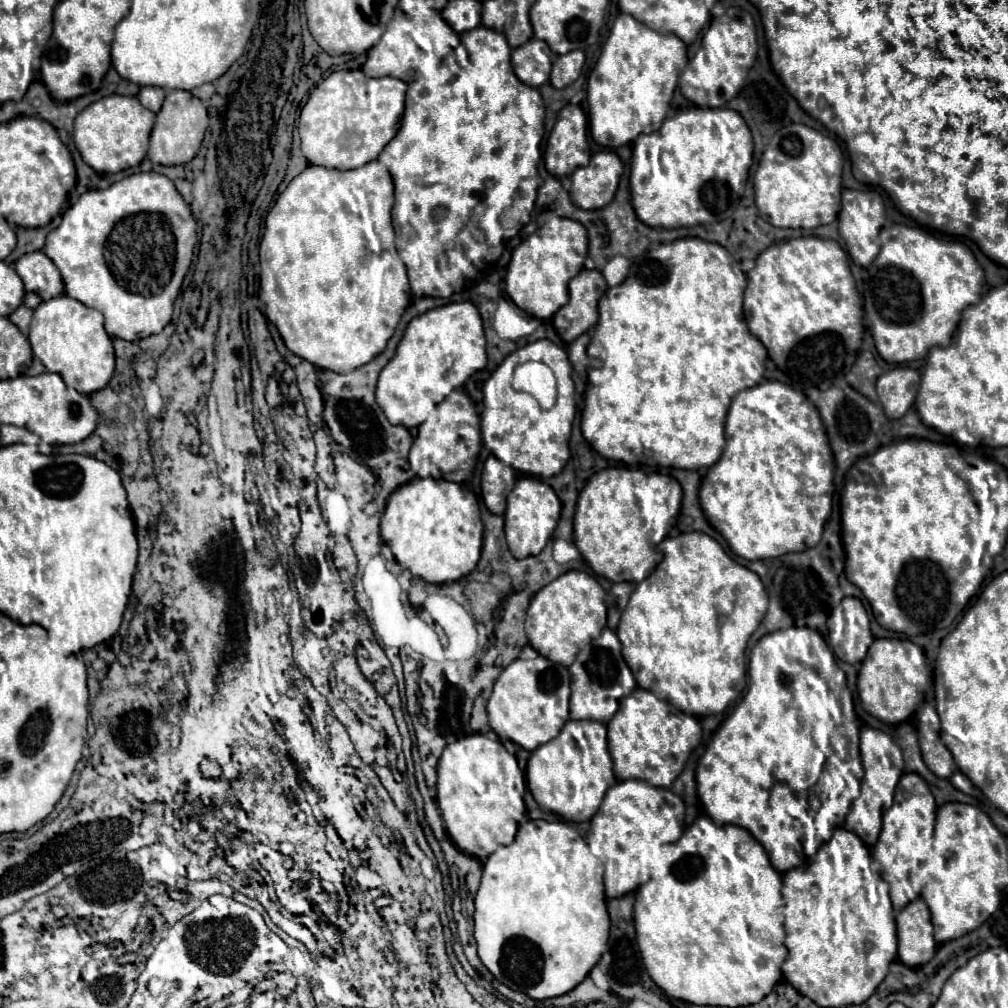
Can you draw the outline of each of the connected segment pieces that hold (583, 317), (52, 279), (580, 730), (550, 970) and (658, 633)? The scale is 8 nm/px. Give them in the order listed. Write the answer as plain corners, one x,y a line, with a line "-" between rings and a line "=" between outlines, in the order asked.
582,269
569,282
569,302
553,316
553,326
563,342
573,342
597,322
597,302
607,290
599,270
=
43,252
23,254
15,262
15,270
25,284
25,290
39,294
43,300
61,296
65,290
57,266
=
567,720
561,734
531,752
527,762
527,786
535,802
569,822
587,822
597,812
607,788
617,782
607,750
607,728
595,720
=
529,819
519,826
513,844
497,848
487,858
473,918
477,954
499,982
535,1000
563,996
585,980
607,948
611,924
603,892
603,866
569,824
=
689,532
689,534
679,534
675,538
665,538
659,546
657,546
659,552
663,552
663,560
661,564
655,568
655,572
645,578
643,582
639,582
635,586
635,592
631,594
631,600
625,608
625,612
621,614
621,622
617,626
617,636
623,644
623,658
625,662
629,664
637,684
645,690
651,690
653,694
661,696
665,702
669,702
671,706
675,706
677,710
685,712
685,714
691,714
691,716
711,716
711,714
719,714
723,712
729,702
737,700
739,694
743,692
745,688
745,648
747,648
747,642
749,642
749,636
757,630
759,622
763,620
765,612
767,612
767,592
765,592
765,586
763,582
759,580
759,576
755,572
751,572
749,568
737,564
731,556
727,556
727,552
721,548
721,544
703,534
703,532

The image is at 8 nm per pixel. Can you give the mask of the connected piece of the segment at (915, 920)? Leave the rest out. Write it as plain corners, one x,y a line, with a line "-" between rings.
921,898
897,914
897,940
899,960
909,968
923,966
935,956
937,942
933,940
933,924
929,908

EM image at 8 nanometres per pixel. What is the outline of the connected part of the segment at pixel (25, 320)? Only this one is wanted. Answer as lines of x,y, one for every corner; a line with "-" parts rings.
21,304
11,316
9,316
9,320
27,336
29,334
29,324
31,324
31,316
33,316
33,310
31,308
27,308
25,304

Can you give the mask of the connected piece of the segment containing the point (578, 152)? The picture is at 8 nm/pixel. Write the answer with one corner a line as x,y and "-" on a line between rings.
567,104
547,140
545,166
551,176
569,176
575,168
589,164
587,118
579,106

